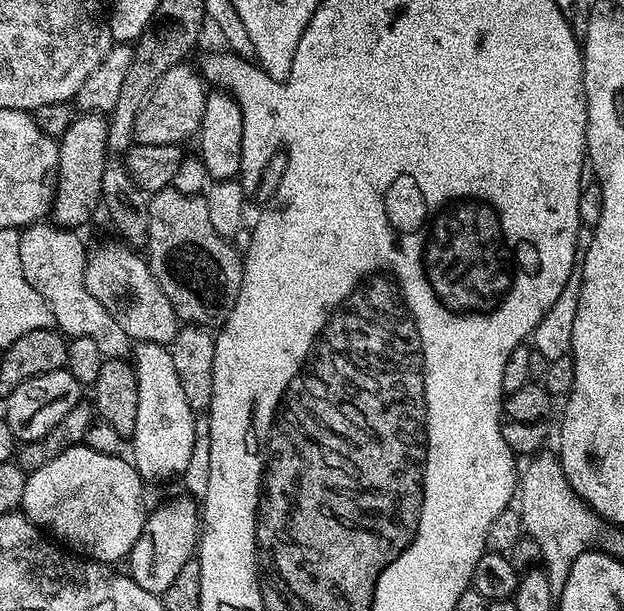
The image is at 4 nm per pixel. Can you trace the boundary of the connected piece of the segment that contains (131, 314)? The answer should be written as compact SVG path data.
M115 243L104 244L88 252L86 290L90 290L102 306L106 306L110 318L126 330L129 340L142 344L171 345L178 331L178 321L166 294L162 294L162 286L158 286L154 274L148 269L147 259L139 251L123 243Z

